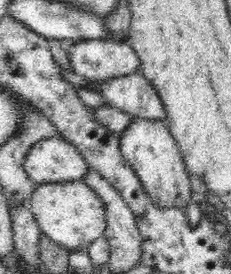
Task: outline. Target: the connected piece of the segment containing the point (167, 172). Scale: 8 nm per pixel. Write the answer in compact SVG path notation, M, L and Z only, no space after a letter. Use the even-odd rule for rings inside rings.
M133 117L131 124L118 136L123 159L133 167L151 201L160 208L187 208L192 192L188 177L190 173L186 171L177 141L170 134L166 122Z

